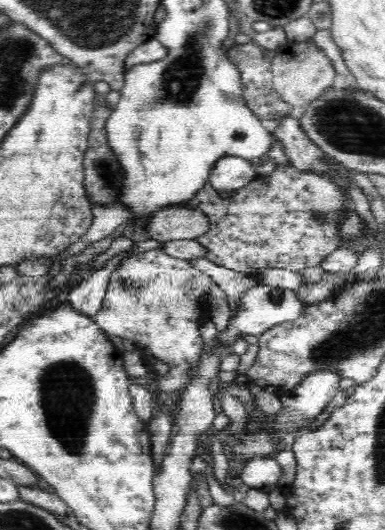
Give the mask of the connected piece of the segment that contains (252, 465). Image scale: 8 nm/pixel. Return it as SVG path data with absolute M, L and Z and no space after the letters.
M263 456L245 462L239 477L250 488L261 489L273 483L276 484L281 475L283 475L283 471L275 460L275 456Z

